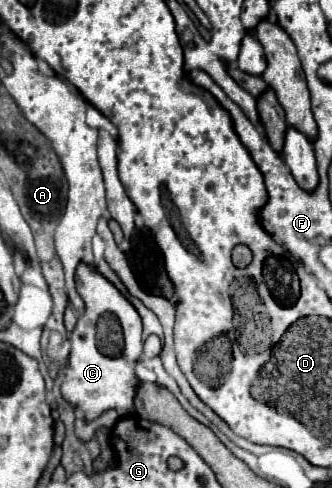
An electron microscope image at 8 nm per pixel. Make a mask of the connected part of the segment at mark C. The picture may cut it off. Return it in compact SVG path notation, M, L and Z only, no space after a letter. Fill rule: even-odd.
M80 264L76 272L76 288L86 302L86 310L70 336L70 358L62 382L62 396L68 404L86 412L88 422L96 420L106 410L116 410L120 416L134 414L134 396L140 386L134 366L142 356L140 316L100 272L90 270L86 264ZM114 324L120 324L122 342L110 338Z

